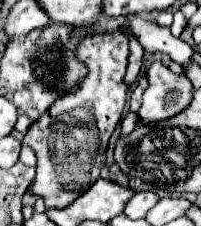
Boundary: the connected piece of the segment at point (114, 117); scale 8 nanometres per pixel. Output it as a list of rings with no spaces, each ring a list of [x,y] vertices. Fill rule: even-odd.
[[[105,32],[97,38],[85,38],[77,48],[77,56],[89,66],[87,78],[81,80],[77,92],[59,98],[43,118],[33,122],[23,138],[23,144],[31,146],[37,156],[33,192],[45,200],[49,210],[67,208],[95,184],[105,164],[107,142],[121,120],[129,90],[123,82],[129,56],[125,34]]]

